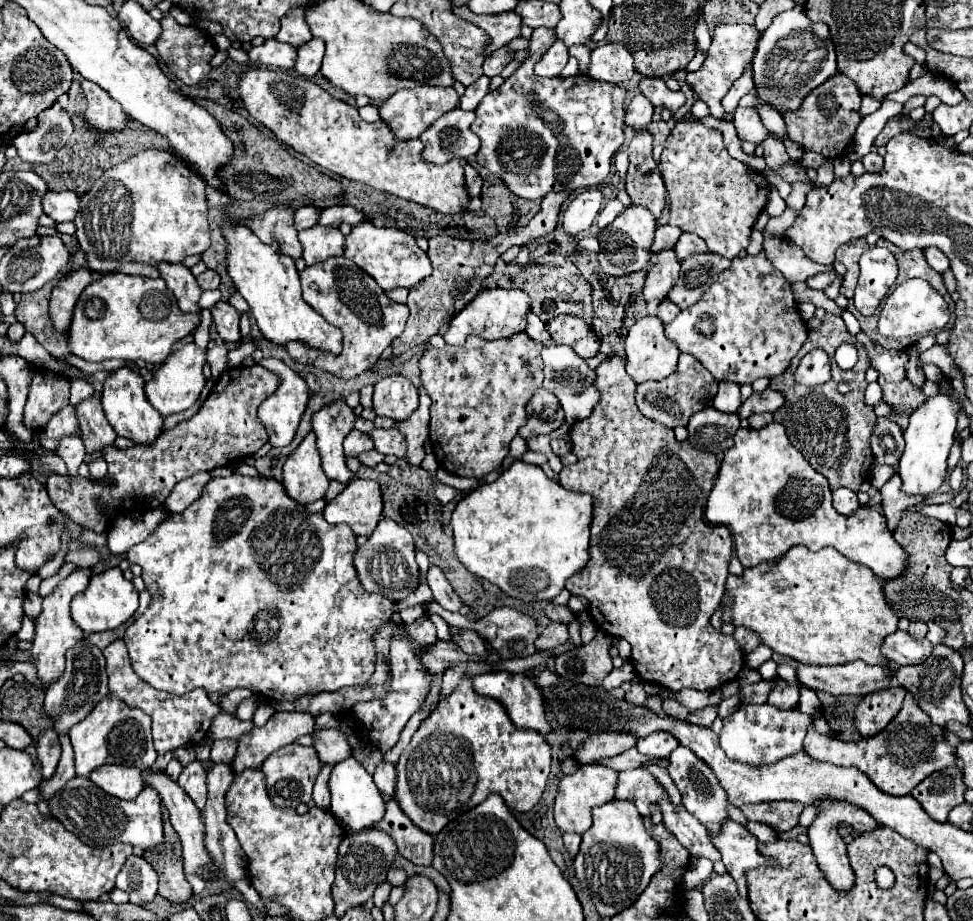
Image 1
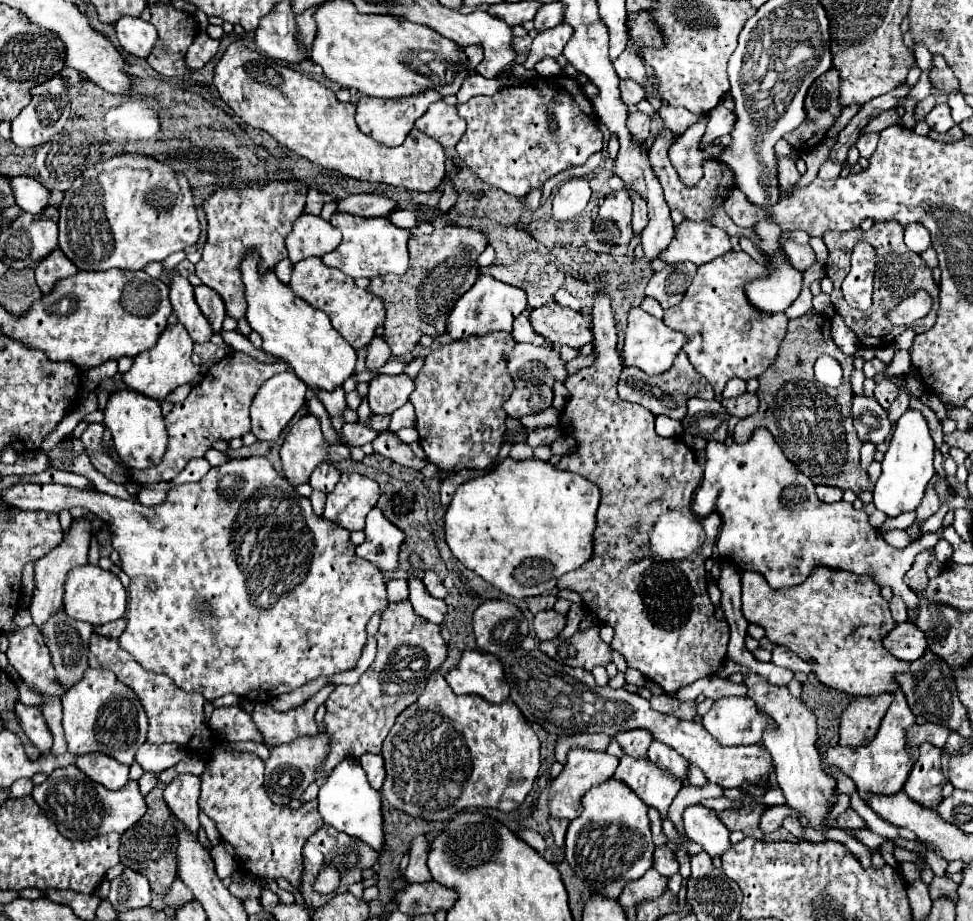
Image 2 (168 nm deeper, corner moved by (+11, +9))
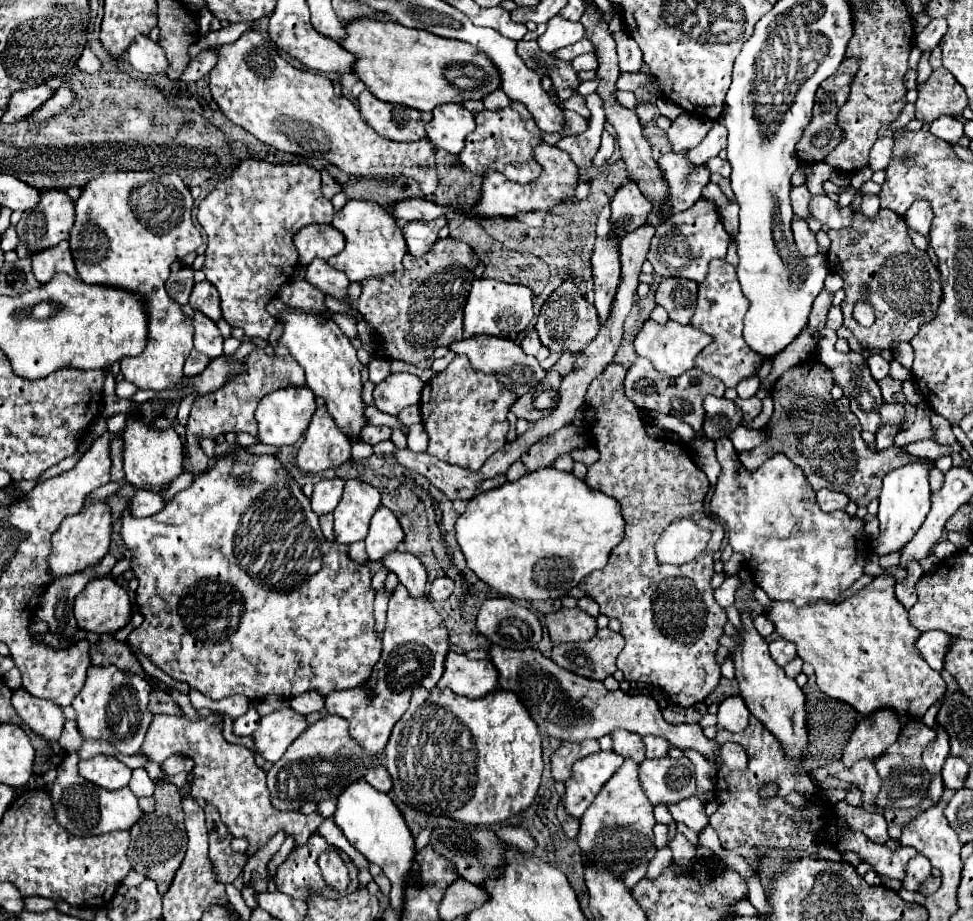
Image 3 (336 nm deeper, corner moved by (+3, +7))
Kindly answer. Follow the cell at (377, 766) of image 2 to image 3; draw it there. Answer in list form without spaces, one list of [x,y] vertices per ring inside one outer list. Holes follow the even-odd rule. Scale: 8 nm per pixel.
[[[376,767],[376,769],[370,769],[366,773],[366,783],[370,783],[376,791],[382,791],[382,793],[388,793],[392,789],[392,779],[386,771],[386,767]]]

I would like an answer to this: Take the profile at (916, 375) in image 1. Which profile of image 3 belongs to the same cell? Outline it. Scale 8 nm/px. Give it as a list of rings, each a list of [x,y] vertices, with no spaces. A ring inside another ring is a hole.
[[[882,427],[876,433],[876,447],[882,451],[882,449],[888,449],[890,445],[894,445],[894,437],[898,431],[900,431],[900,427]]]

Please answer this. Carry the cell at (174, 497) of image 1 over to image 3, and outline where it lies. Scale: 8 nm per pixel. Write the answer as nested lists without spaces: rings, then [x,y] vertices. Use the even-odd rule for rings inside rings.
[[[136,491],[136,495],[130,499],[128,511],[130,515],[142,519],[158,513],[164,507],[162,495],[154,495],[154,491]]]

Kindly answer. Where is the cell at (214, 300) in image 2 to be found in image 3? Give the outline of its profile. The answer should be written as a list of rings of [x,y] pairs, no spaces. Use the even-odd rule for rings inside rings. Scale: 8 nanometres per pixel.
[[[202,281],[202,283],[194,285],[188,305],[194,311],[202,311],[212,321],[218,321],[222,317],[220,307],[218,307],[218,291],[214,291],[214,287],[208,281]]]

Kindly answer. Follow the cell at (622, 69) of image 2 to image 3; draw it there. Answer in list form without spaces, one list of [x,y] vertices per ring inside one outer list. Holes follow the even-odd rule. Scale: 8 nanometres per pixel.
[[[626,31],[612,33],[616,41],[616,51],[618,51],[618,65],[622,73],[634,73],[642,69],[642,51],[638,51],[638,45]]]

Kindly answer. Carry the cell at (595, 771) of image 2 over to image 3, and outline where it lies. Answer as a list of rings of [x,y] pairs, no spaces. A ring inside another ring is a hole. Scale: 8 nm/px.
[[[598,751],[574,763],[572,777],[566,781],[566,795],[562,799],[566,803],[566,811],[580,819],[622,761],[624,757],[614,751]]]

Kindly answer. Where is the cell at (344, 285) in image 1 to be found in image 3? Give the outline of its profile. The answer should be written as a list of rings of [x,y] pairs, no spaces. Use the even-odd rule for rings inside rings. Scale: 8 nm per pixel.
[[[314,259],[312,263],[306,265],[306,281],[312,283],[322,293],[336,297],[338,301],[344,301],[346,289],[350,285],[346,275],[342,275],[340,271],[334,271],[334,267],[330,267],[322,259]]]

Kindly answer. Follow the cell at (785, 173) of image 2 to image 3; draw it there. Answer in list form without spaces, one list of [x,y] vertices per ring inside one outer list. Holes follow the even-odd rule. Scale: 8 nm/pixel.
[[[800,185],[800,187],[794,187],[792,193],[790,193],[790,203],[792,203],[792,209],[794,209],[794,215],[798,219],[808,219],[810,217],[810,209],[808,209],[808,203],[810,203],[810,191]]]

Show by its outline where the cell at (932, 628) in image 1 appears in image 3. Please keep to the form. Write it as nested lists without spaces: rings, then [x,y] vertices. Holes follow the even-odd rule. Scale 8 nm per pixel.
[[[716,439],[716,457],[722,465],[718,485],[710,499],[710,511],[728,525],[728,537],[734,551],[742,553],[746,567],[754,573],[758,587],[766,591],[772,601],[792,601],[794,605],[808,605],[816,601],[834,601],[846,591],[856,579],[862,577],[864,561],[870,553],[868,539],[864,537],[864,521],[850,517],[844,511],[824,513],[814,503],[814,491],[802,475],[800,467],[794,467],[786,455],[774,455],[756,473],[748,473],[736,459],[734,445],[730,439]]]

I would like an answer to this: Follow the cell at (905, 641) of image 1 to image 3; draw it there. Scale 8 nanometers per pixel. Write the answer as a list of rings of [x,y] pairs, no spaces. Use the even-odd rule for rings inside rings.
[[[926,631],[916,641],[916,647],[922,653],[922,657],[926,659],[926,663],[930,663],[932,669],[942,671],[944,669],[944,657],[948,653],[950,643],[952,643],[952,635],[948,635],[944,631]]]

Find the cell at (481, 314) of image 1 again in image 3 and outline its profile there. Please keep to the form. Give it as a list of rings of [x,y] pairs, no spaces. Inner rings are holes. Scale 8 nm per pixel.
[[[476,279],[472,283],[466,307],[464,307],[464,335],[498,335],[502,339],[514,339],[518,333],[522,333],[528,323],[534,317],[532,311],[532,291],[522,285],[510,285],[496,279]]]

